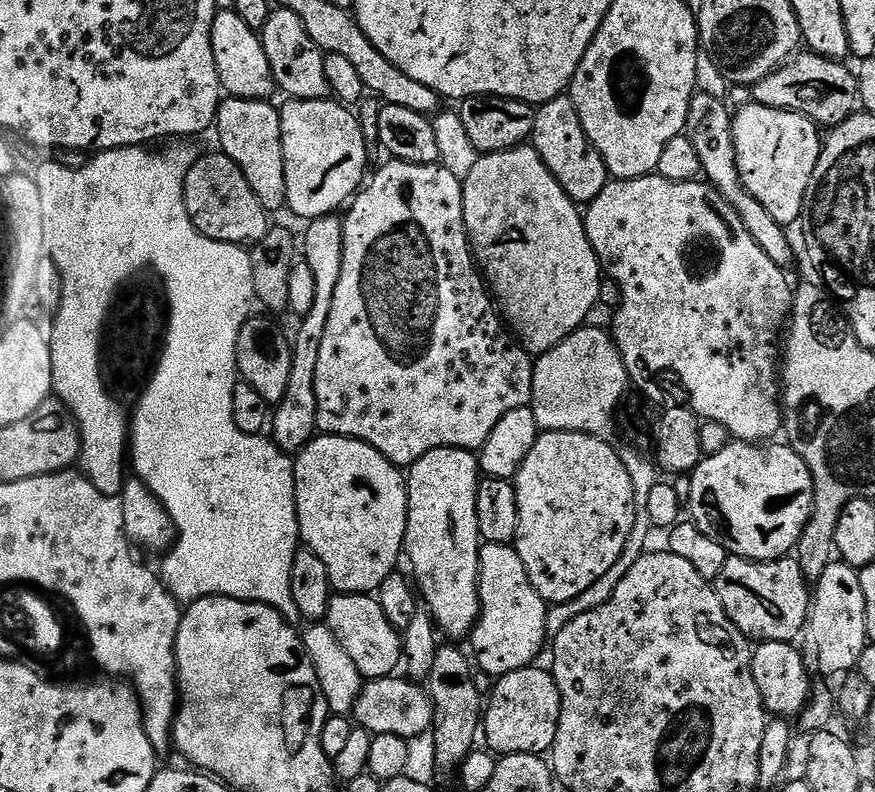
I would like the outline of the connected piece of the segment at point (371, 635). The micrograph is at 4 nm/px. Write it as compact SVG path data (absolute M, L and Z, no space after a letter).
M341 592L333 595L328 607L327 631L338 638L338 646L346 650L346 655L358 666L365 681L381 680L383 676L393 675L402 664L404 646L401 633L382 614L379 599L372 594L353 594Z

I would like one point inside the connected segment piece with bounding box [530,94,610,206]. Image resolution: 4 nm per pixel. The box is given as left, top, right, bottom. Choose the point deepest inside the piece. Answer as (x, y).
(558, 138)

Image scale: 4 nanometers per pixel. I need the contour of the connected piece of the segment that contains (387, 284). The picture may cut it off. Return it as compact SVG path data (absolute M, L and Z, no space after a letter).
M389 159L387 163L388 164L382 165L381 168L377 170L376 177L374 177L373 180L371 177L371 179L361 187L351 203L347 205L346 211L342 216L344 221L342 278L338 278L338 290L334 290L334 306L330 306L330 318L326 322L326 335L322 337L322 351L318 353L318 370L314 374L314 394L318 398L316 426L321 433L329 436L345 436L346 438L354 438L355 440L366 442L370 446L374 446L374 450L381 452L391 464L395 464L396 467L401 470L407 470L418 462L418 458L430 454L430 450L438 450L439 448L479 450L483 448L486 438L490 438L494 426L498 426L498 422L502 422L502 418L506 414L510 414L510 410L526 408L531 405L536 365L532 353L526 351L524 345L513 335L509 325L506 323L505 317L498 311L497 305L494 303L494 297L482 275L481 269L478 267L477 261L474 259L472 246L468 242L468 231L464 225L464 185L462 181L458 178L454 178L454 174L450 174L450 170L446 170L441 163L411 164L410 162L402 162L401 160L394 159Z

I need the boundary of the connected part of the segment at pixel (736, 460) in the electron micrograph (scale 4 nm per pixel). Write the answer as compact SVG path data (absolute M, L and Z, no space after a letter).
M733 442L718 454L705 456L700 465L690 474L690 498L686 508L692 511L691 519L702 530L710 534L714 542L722 542L733 556L747 560L782 560L795 549L800 536L812 517L814 506L814 482L806 462L787 443L769 443L761 446L756 442Z

